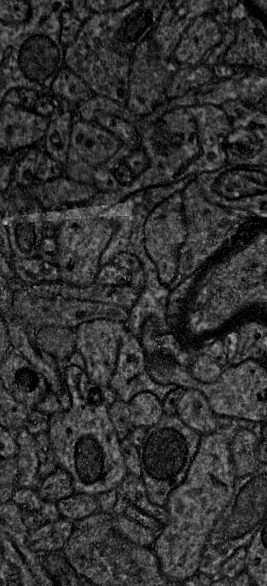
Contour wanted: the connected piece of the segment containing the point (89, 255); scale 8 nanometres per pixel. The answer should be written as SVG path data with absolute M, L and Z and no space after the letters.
M86 204L71 205L54 236L58 249L56 265L59 269L59 280L79 287L94 283L100 269L99 258L114 230L109 221L90 215Z

